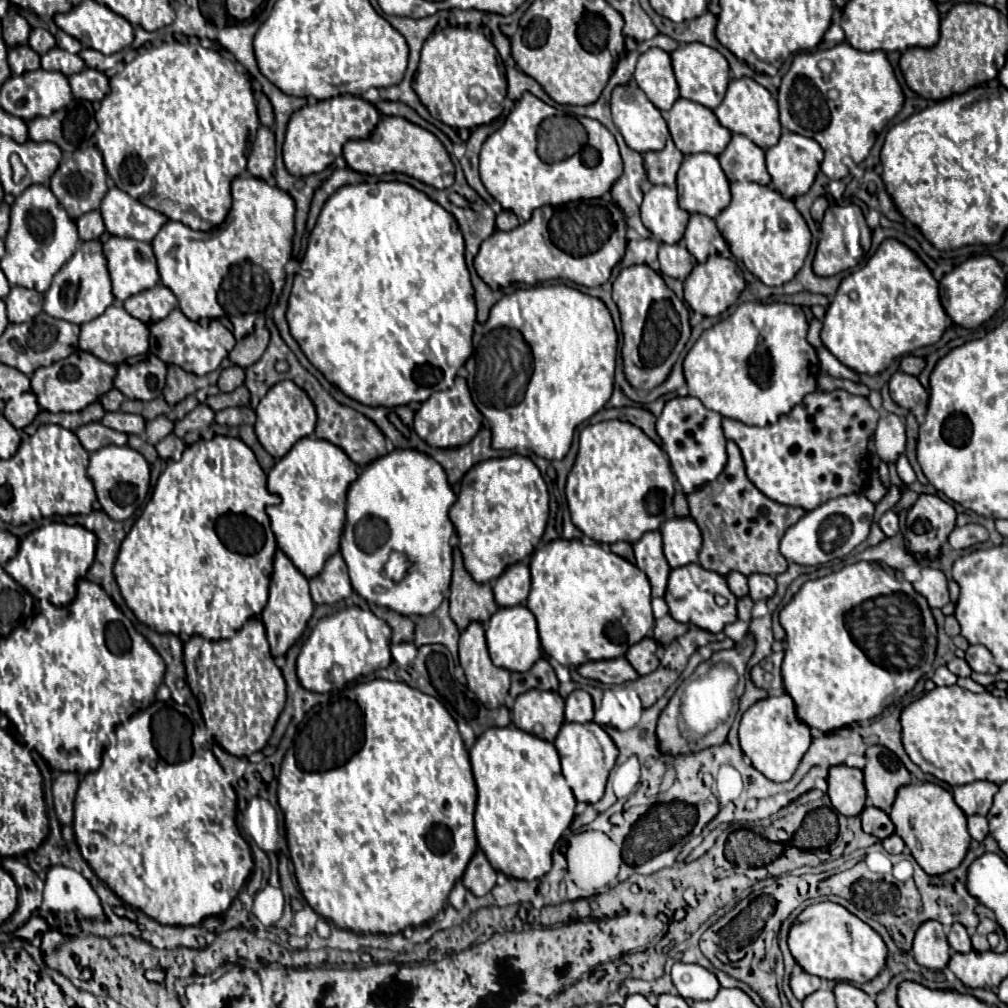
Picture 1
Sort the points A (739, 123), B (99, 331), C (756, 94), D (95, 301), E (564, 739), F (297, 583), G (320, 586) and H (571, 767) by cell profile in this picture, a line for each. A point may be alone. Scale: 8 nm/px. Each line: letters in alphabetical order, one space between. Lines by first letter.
A C
B
D
E H
F
G

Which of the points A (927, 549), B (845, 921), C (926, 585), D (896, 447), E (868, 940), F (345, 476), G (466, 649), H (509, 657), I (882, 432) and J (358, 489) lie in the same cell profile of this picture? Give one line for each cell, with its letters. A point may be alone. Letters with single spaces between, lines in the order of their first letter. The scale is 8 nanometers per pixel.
A
B E
C
D I
F
G
H
J

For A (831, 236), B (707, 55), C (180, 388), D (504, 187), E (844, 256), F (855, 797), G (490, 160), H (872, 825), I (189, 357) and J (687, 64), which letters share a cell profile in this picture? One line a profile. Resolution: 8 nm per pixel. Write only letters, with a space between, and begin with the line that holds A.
A E
B J
C
D G
F
H
I

